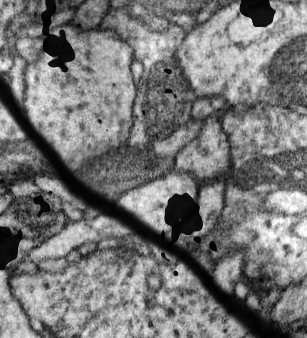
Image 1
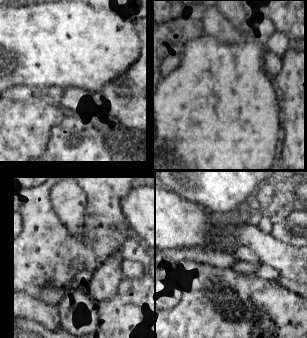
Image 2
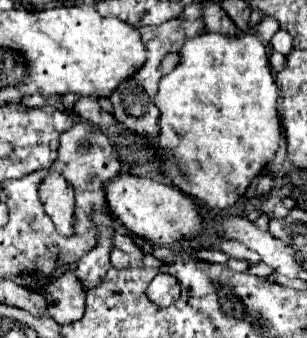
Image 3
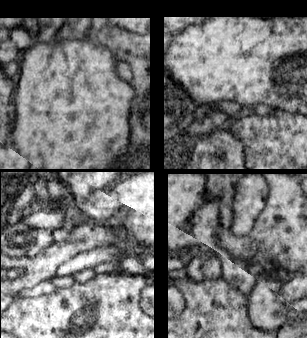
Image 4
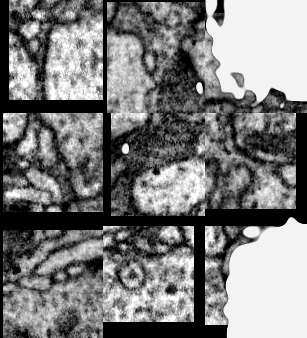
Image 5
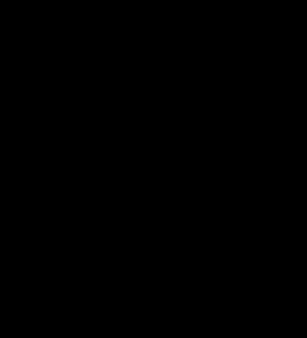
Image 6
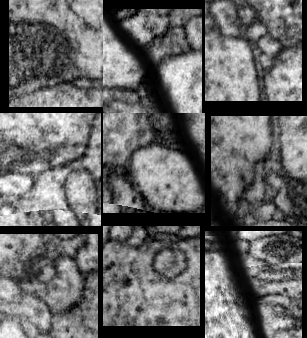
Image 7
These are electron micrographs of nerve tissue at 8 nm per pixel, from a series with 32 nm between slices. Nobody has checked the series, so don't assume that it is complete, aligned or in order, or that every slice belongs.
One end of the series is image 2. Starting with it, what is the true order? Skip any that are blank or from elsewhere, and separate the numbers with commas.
2, 3, 4, 7, 5, 1

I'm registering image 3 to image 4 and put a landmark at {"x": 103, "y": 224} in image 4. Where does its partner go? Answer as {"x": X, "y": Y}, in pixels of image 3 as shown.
{"x": 216, "y": 214}

